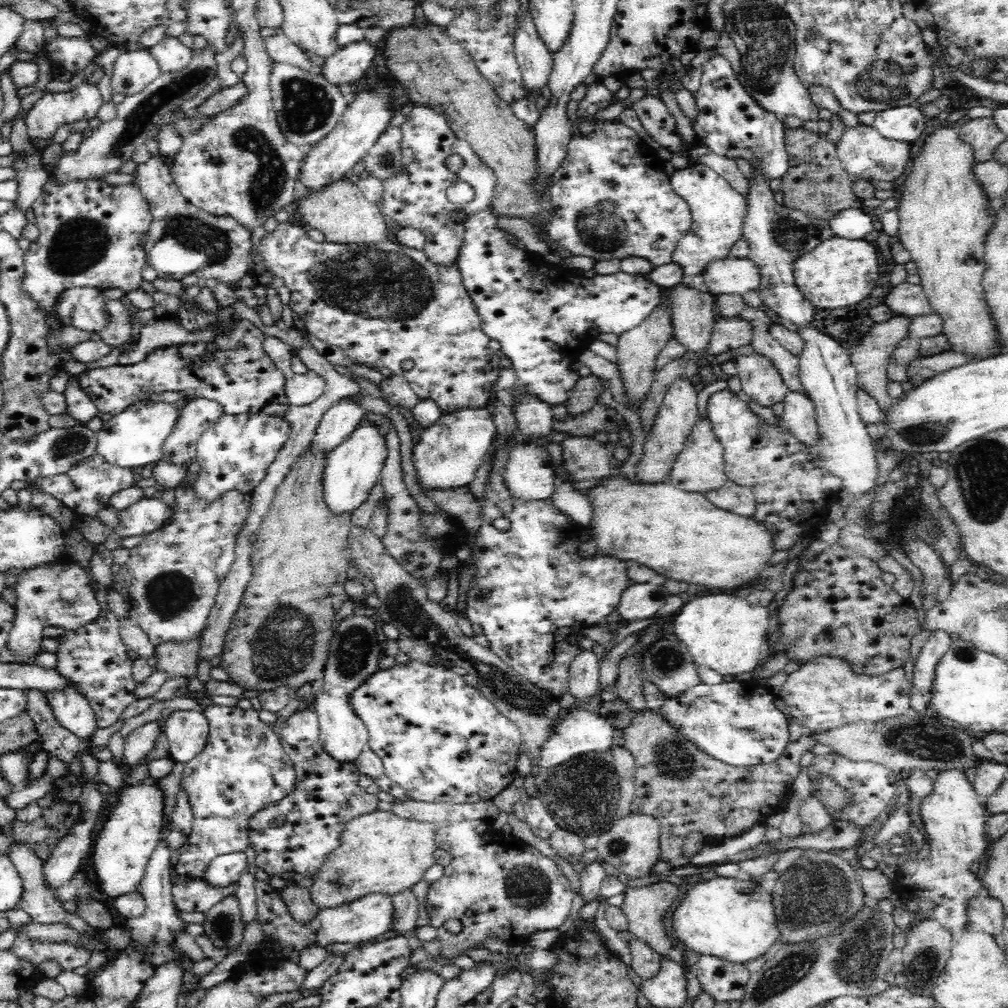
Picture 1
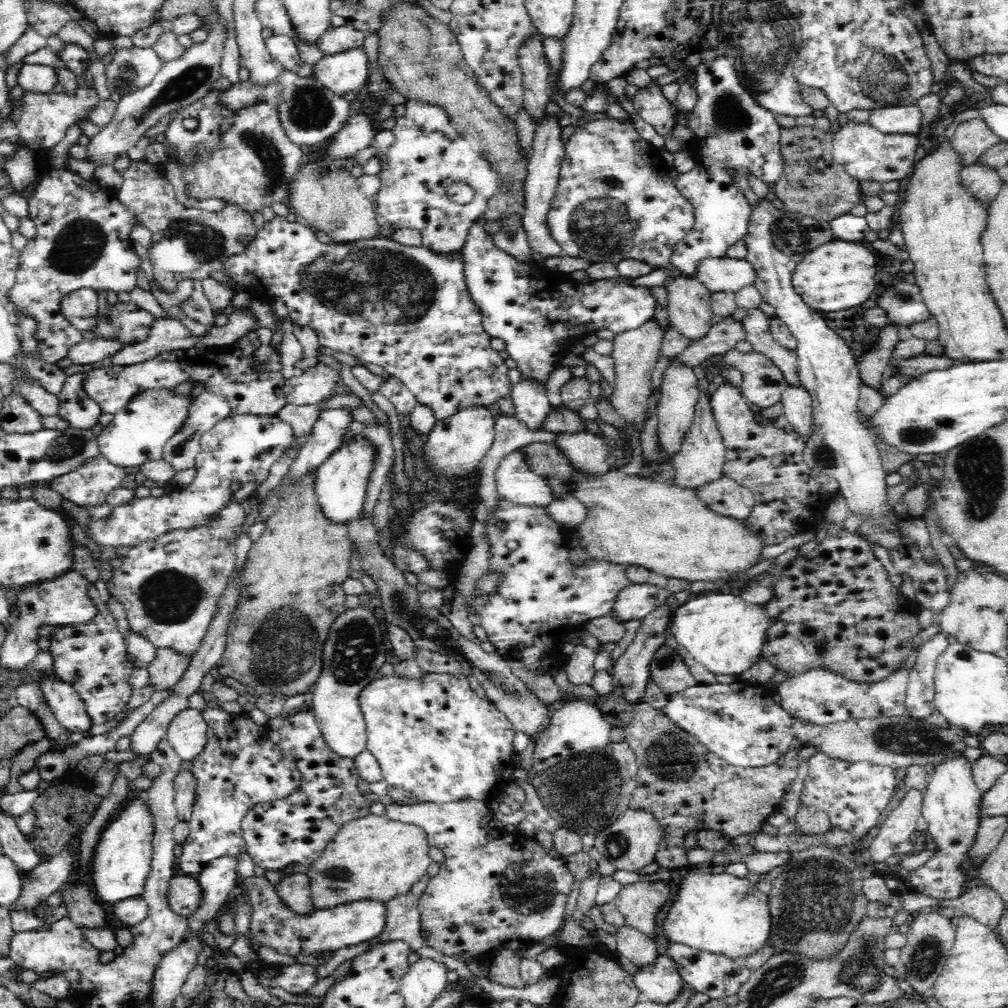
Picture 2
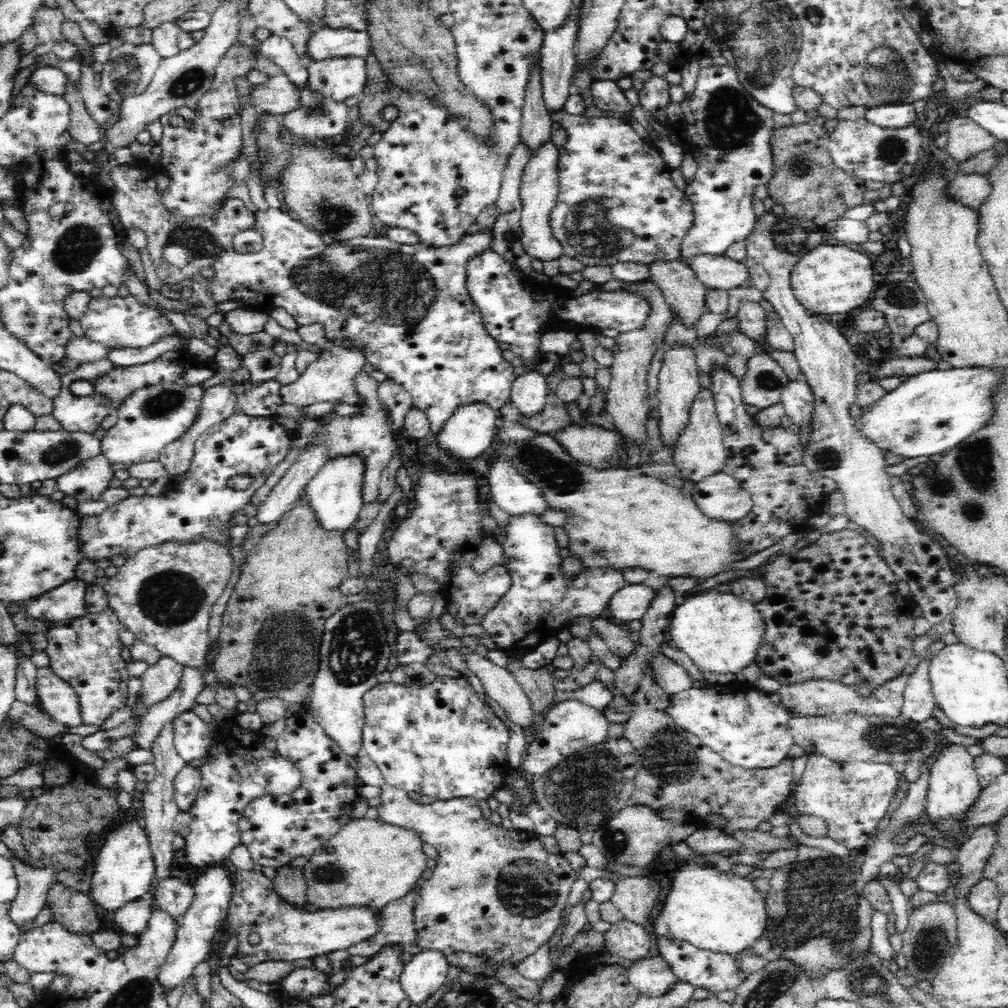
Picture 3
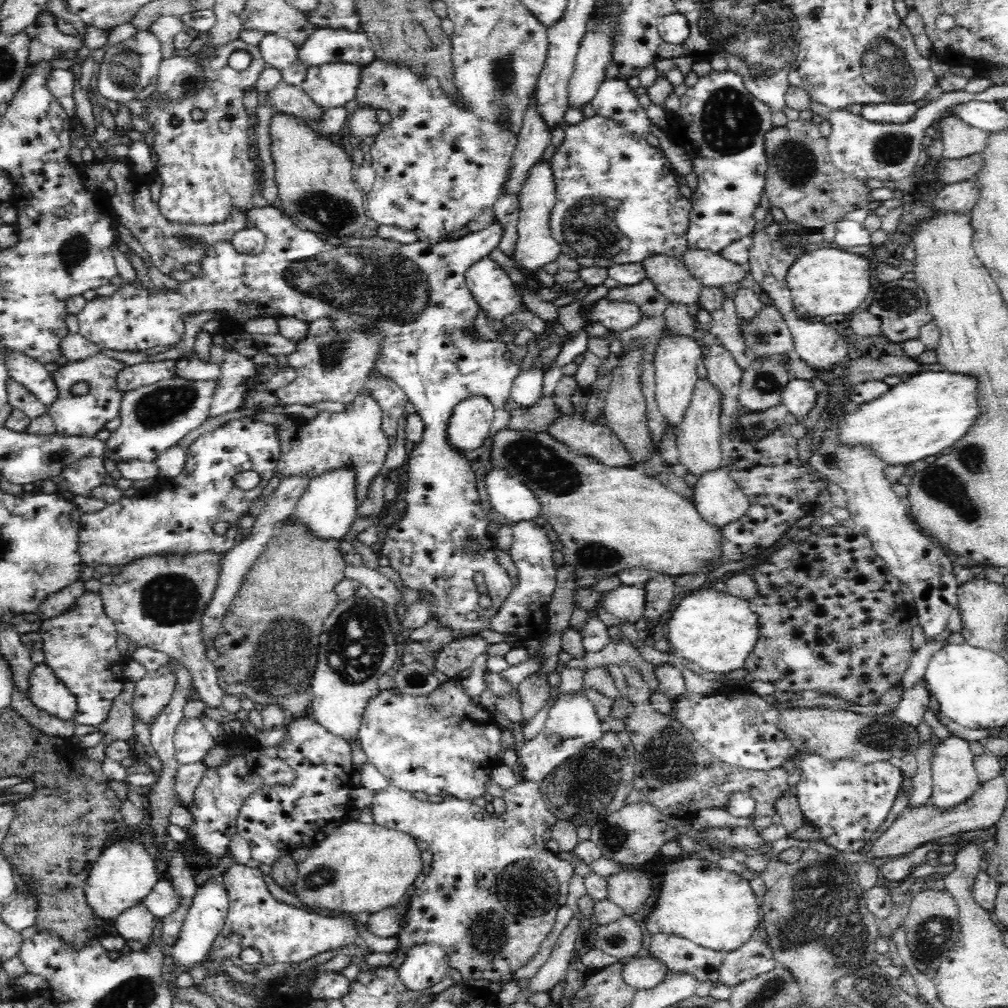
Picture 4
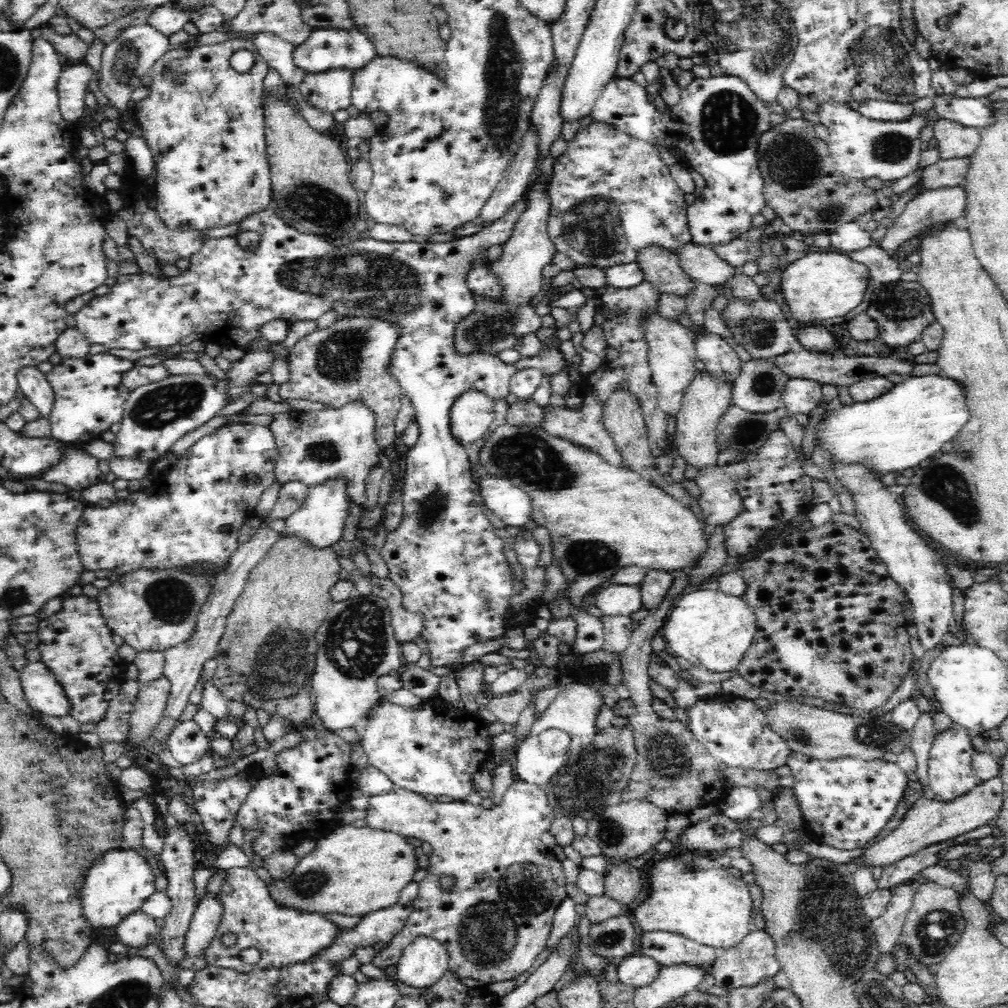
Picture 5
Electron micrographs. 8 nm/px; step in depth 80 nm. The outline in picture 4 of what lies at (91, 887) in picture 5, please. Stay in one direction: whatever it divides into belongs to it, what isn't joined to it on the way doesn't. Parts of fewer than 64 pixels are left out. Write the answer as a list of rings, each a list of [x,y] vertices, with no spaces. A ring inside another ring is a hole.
[[[124,835],[106,847],[98,860],[91,865],[84,888],[86,906],[98,918],[104,920],[118,918],[122,912],[142,903],[159,880],[156,862],[146,851],[144,844],[136,838],[136,835]]]

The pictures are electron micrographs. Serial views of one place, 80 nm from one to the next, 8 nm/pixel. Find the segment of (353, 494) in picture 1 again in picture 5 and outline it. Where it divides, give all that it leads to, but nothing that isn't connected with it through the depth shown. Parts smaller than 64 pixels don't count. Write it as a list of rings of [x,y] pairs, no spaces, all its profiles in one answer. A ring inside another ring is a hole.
[[[328,480],[321,485],[308,487],[308,498],[302,504],[302,508],[295,514],[285,518],[285,529],[280,536],[288,535],[302,539],[304,543],[310,543],[310,547],[323,549],[332,547],[342,539],[342,530],[346,526],[346,518],[350,514],[351,499],[348,495],[346,483],[343,480]]]

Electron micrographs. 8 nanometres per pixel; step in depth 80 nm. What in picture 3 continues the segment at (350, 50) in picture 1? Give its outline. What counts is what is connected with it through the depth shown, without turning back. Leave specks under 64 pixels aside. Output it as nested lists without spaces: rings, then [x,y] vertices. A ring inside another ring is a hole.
[[[362,57],[312,61],[307,67],[307,87],[335,102],[360,96],[367,84],[367,64]]]

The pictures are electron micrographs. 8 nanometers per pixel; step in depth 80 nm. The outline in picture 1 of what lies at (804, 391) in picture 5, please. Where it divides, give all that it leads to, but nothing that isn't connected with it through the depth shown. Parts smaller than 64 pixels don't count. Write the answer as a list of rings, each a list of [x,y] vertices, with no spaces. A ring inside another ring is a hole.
[[[788,391],[784,397],[784,412],[781,415],[784,430],[793,434],[798,441],[810,447],[819,440],[815,406],[804,392]]]

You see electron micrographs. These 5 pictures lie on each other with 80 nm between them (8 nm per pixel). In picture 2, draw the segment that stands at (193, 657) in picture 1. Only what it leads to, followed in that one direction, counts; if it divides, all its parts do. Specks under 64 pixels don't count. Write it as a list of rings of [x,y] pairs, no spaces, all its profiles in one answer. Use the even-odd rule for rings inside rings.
[[[165,648],[156,649],[156,658],[149,662],[147,667],[150,673],[150,682],[155,687],[155,692],[172,689],[184,676],[186,668],[190,666],[190,658],[183,658],[172,650]]]

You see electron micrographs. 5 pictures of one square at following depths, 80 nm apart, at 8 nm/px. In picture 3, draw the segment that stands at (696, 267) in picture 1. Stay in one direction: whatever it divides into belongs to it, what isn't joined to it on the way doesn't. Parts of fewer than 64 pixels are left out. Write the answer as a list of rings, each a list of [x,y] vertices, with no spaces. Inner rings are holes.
[[[732,63],[700,67],[693,96],[688,103],[681,104],[681,110],[684,110],[684,120],[676,122],[674,129],[679,134],[679,145],[684,154],[692,154],[697,163],[694,176],[687,180],[684,188],[684,194],[693,204],[694,222],[683,239],[681,254],[677,259],[687,263],[688,258],[696,254],[724,255],[732,244],[745,240],[752,233],[757,219],[752,209],[754,188],[759,184],[767,185],[774,176],[770,134],[776,126],[772,119],[773,111],[745,91]]]

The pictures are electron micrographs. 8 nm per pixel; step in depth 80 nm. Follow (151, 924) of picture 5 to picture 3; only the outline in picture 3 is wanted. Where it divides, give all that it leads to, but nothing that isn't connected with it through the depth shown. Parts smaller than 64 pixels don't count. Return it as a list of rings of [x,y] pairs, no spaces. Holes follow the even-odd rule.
[[[150,893],[142,895],[133,903],[126,903],[118,912],[114,912],[114,922],[121,929],[121,934],[130,934],[138,938],[142,931],[148,928],[148,920],[152,916],[153,908],[150,906]]]

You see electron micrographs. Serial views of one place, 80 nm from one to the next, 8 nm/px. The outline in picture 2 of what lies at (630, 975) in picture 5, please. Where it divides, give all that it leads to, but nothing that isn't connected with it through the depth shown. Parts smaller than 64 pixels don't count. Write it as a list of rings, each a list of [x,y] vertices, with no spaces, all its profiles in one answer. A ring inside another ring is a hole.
[[[659,955],[656,963],[652,966],[639,968],[638,972],[633,975],[633,982],[638,990],[640,990],[641,999],[646,1001],[671,1001],[686,986],[683,983],[683,979],[679,976],[678,967],[666,955]]]

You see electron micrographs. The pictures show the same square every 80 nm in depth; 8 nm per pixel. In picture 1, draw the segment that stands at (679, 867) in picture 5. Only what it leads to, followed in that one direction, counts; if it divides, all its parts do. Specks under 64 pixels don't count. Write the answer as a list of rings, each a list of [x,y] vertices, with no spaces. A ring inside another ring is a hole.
[[[746,876],[718,878],[694,884],[674,912],[674,932],[690,950],[722,960],[743,964],[764,957],[779,940],[780,932],[772,893]]]

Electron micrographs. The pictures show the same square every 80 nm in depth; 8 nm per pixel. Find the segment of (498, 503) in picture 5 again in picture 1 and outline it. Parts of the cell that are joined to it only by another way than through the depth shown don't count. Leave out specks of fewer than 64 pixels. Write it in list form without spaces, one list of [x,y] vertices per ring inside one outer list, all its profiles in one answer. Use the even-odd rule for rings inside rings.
[[[541,442],[517,445],[505,468],[504,484],[515,499],[526,502],[553,496],[557,474],[551,463],[551,455]]]

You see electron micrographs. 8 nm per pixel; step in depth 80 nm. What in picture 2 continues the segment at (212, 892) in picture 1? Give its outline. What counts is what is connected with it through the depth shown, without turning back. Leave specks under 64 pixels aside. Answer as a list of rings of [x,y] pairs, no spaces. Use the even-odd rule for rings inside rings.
[[[174,875],[168,884],[168,903],[179,916],[188,917],[194,913],[201,894],[196,876]]]

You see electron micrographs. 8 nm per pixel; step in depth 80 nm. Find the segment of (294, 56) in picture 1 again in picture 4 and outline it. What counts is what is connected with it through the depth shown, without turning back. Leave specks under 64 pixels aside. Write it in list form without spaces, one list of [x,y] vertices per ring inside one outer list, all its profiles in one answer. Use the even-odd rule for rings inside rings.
[[[266,34],[258,44],[265,64],[279,70],[282,79],[291,86],[301,86],[307,67],[298,60],[298,48],[287,38]]]

